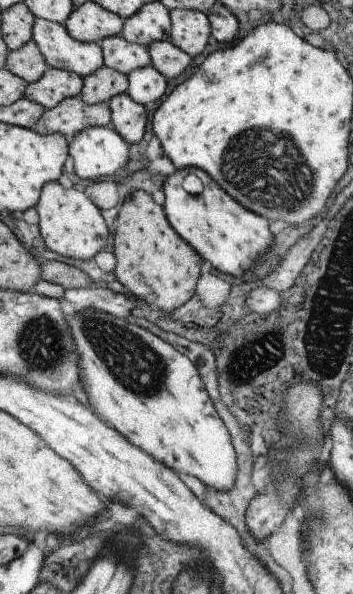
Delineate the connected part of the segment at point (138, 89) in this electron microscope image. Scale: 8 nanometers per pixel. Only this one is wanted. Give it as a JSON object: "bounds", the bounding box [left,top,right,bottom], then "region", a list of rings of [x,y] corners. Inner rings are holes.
{"bounds":[127,65,168,104],"region":[[[153,65],[133,69],[128,75],[127,94],[139,104],[159,102],[167,90],[168,79]]]}

